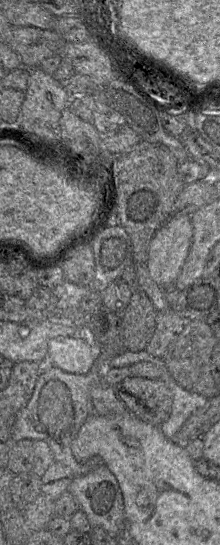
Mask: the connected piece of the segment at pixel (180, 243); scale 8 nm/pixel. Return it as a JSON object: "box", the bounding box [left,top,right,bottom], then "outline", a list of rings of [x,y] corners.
{"box":[146,213,193,288],"outline":[[[174,213],[153,235],[146,267],[161,288],[175,284],[188,256],[193,230],[191,215]]]}

